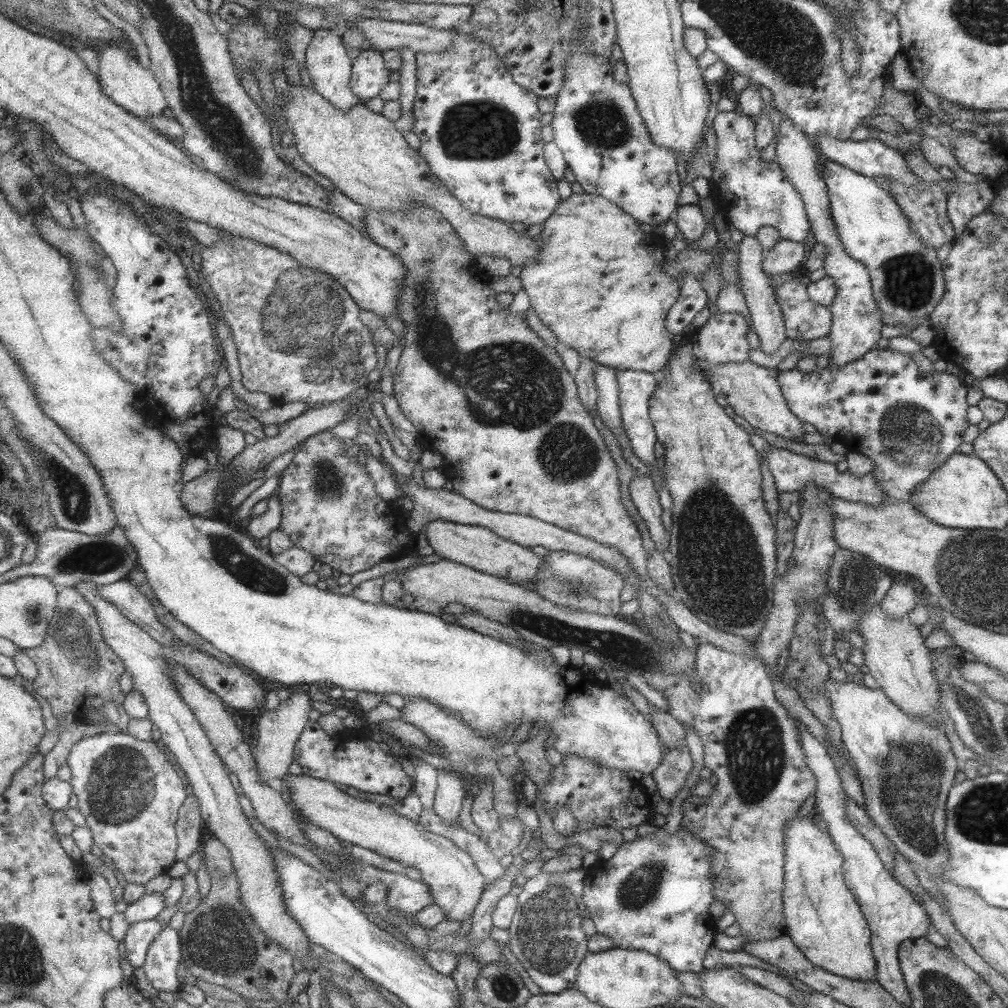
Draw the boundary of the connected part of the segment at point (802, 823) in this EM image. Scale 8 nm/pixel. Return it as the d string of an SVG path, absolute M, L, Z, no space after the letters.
M795 814L784 824L784 888L782 914L786 935L802 951L804 957L816 967L845 978L860 981L875 981L876 961L872 957L871 931L860 911L852 891L844 882L842 854L828 832L821 832L811 815L801 817Z

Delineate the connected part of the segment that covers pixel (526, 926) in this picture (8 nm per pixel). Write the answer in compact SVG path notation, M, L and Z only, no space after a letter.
M583 867L561 874L539 873L527 879L518 898L517 910L508 926L508 948L543 994L573 989L577 969L587 952L588 938L595 932L583 905Z

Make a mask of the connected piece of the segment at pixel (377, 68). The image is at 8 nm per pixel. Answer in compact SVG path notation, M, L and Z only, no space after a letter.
M363 49L351 61L350 89L361 103L377 96L388 84L390 70L384 65L383 55L374 49Z

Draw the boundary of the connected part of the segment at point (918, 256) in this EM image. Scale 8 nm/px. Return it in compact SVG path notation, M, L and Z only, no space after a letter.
M821 161L821 164L819 175L825 185L825 193L829 195L831 223L843 250L868 269L872 298L882 314L882 324L892 328L921 324L945 294L943 265L935 257L935 249L925 246L920 238L909 231L909 220L897 206L896 200L881 190L873 178L856 174L839 163Z

